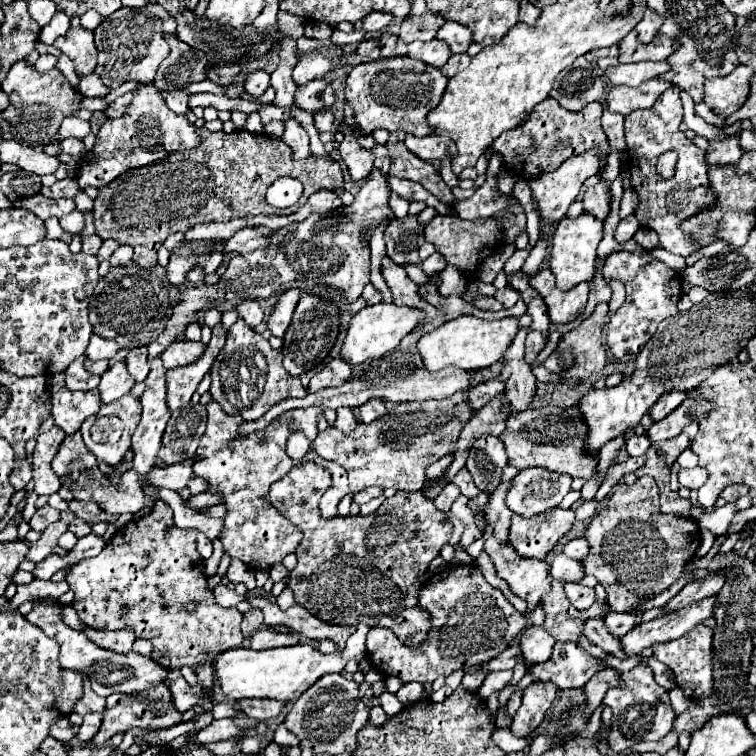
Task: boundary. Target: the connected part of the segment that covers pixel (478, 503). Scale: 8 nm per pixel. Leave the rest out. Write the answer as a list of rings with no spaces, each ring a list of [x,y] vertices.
[[[481,492],[481,494],[477,494],[473,500],[469,500],[469,508],[471,508],[471,512],[477,516],[477,514],[483,514],[485,516],[485,504],[487,504],[487,494],[485,492]]]

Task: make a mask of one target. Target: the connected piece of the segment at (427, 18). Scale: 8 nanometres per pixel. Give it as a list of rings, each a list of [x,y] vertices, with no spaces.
[[[425,12],[421,16],[407,16],[401,24],[401,32],[399,38],[403,42],[415,42],[415,40],[431,40],[437,34],[437,28],[441,28],[441,24],[445,24],[445,18],[437,12]]]

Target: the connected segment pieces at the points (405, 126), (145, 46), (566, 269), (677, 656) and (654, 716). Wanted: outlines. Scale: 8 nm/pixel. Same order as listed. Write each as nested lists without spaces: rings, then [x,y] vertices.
[[[397,56],[355,66],[347,78],[345,98],[353,106],[355,120],[365,134],[385,128],[389,132],[401,130],[413,136],[429,136],[433,128],[427,122],[427,114],[441,102],[447,82],[441,70],[409,56]]]
[[[119,8],[109,18],[105,18],[95,30],[97,44],[97,66],[95,74],[101,76],[107,88],[119,88],[123,82],[151,84],[159,64],[169,54],[169,44],[163,40],[161,20],[151,16],[145,8]]]
[[[589,214],[579,218],[563,218],[551,240],[551,270],[557,276],[557,286],[569,290],[581,282],[589,282],[595,276],[597,266],[597,246],[603,238],[603,220],[597,220]]]
[[[697,624],[697,628],[693,628],[693,632],[687,632],[683,638],[653,646],[655,658],[673,670],[677,686],[691,700],[713,694],[713,662],[711,662],[713,646],[711,646],[711,640],[713,640],[713,630],[703,624]]]
[[[639,664],[629,672],[619,672],[619,686],[611,686],[603,698],[603,706],[609,706],[613,710],[611,728],[609,728],[609,748],[613,752],[623,752],[637,742],[649,742],[649,740],[661,740],[669,734],[673,724],[673,708],[669,700],[669,692],[661,688],[655,678],[653,670],[647,664]]]

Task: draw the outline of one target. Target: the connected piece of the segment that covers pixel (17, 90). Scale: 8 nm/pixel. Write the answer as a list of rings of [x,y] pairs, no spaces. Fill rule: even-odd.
[[[19,60],[11,66],[7,78],[1,84],[1,90],[9,96],[11,104],[3,112],[3,120],[7,120],[29,146],[47,146],[59,142],[59,126],[65,116],[73,116],[81,110],[81,102],[77,102],[77,90],[67,82],[67,78],[59,70],[37,72],[25,60]]]

